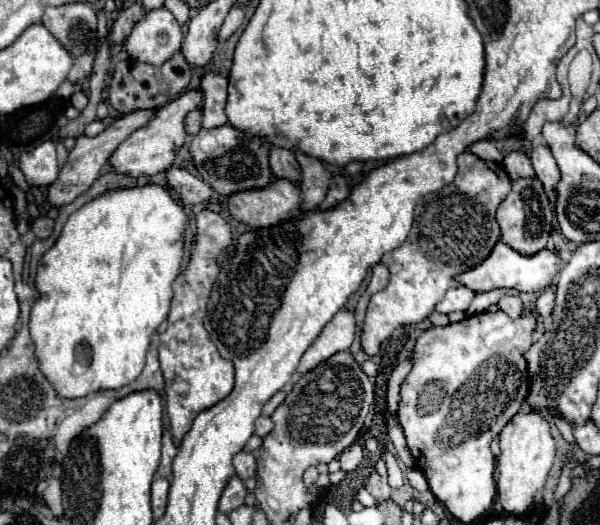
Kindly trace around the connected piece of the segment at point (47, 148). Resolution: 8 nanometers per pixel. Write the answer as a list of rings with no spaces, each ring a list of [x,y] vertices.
[[[43,141],[35,149],[21,153],[19,167],[29,185],[51,185],[59,175],[55,143]]]

